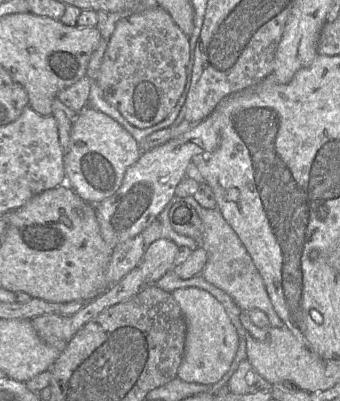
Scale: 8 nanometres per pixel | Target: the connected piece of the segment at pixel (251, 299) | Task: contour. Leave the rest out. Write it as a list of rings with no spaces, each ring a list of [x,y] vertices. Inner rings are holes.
[[[183,199],[183,202],[188,203],[196,210],[204,225],[201,247],[207,251],[208,258],[200,275],[207,282],[227,293],[242,311],[260,310],[267,315],[271,327],[284,327],[284,323],[273,308],[264,281],[255,267],[251,256],[221,212],[217,208],[204,208],[194,199]]]

